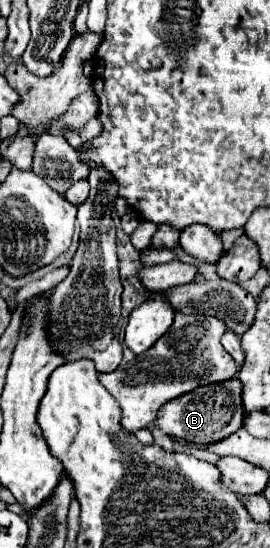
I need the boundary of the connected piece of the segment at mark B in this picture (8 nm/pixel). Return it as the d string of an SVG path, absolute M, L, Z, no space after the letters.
M239 379L219 381L211 385L197 387L157 411L157 427L169 437L187 441L191 445L207 445L211 441L221 441L223 437L235 433L243 421L243 385Z

